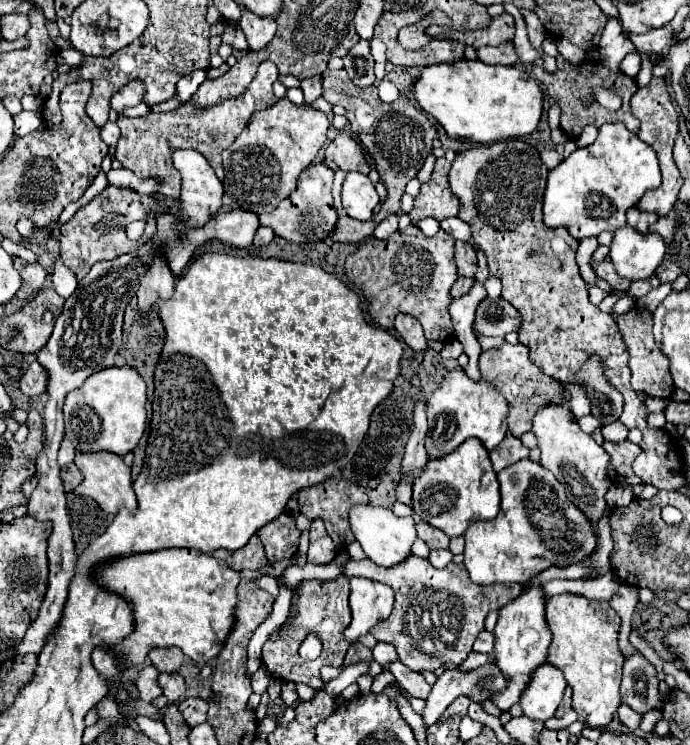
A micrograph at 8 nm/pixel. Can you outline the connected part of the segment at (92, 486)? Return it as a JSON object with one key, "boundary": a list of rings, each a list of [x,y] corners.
{"boundary":[[[76,453],[74,461],[84,473],[84,481],[74,489],[74,493],[92,497],[108,515],[116,515],[118,509],[128,509],[134,513],[138,509],[138,499],[132,487],[132,469],[122,461],[120,455],[114,453]]]}

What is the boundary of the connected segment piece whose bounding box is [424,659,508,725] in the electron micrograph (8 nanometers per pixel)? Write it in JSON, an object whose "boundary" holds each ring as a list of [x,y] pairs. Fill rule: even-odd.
{"boundary":[[[494,659],[484,663],[474,671],[460,671],[460,669],[446,669],[436,683],[432,685],[432,693],[426,699],[424,709],[424,723],[432,725],[444,709],[456,697],[470,697],[472,703],[486,703],[492,699],[494,693],[508,687],[506,675],[496,667]]]}

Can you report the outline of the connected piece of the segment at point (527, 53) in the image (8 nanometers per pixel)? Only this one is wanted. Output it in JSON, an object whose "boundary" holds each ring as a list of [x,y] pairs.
{"boundary":[[[504,5],[504,9],[514,17],[516,31],[512,43],[514,43],[514,49],[516,49],[516,53],[518,53],[518,59],[520,59],[520,63],[528,65],[528,63],[532,63],[532,61],[538,57],[538,53],[534,51],[534,47],[532,47],[530,41],[528,41],[526,23],[524,19],[522,19],[520,11],[518,11],[514,5]]]}

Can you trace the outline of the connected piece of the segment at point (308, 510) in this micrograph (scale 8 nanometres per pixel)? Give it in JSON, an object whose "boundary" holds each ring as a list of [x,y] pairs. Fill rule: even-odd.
{"boundary":[[[332,479],[332,481],[326,481],[324,485],[316,485],[312,489],[302,489],[298,493],[298,503],[300,503],[300,513],[306,515],[308,519],[316,519],[320,517],[326,525],[326,531],[328,535],[332,537],[332,541],[336,543],[338,551],[346,551],[346,547],[356,541],[352,529],[350,529],[350,521],[348,521],[348,515],[350,515],[350,509],[356,507],[356,505],[368,505],[368,495],[362,487],[350,483],[348,479]]]}

